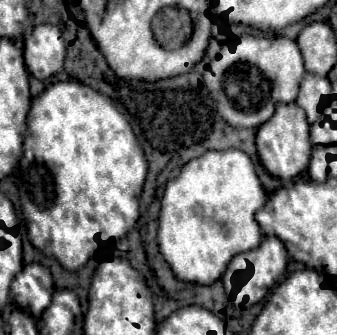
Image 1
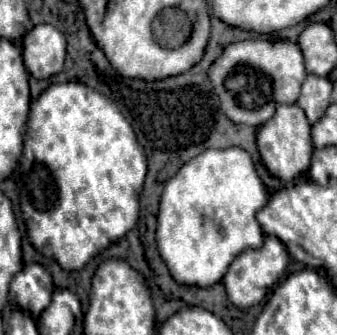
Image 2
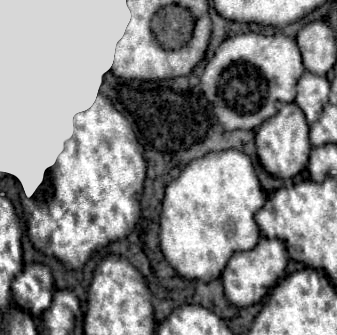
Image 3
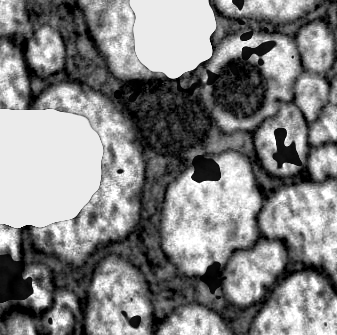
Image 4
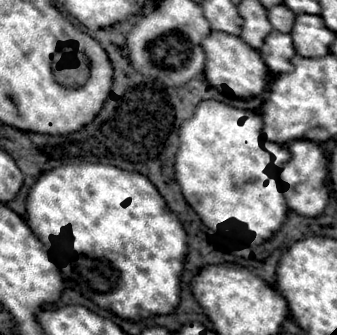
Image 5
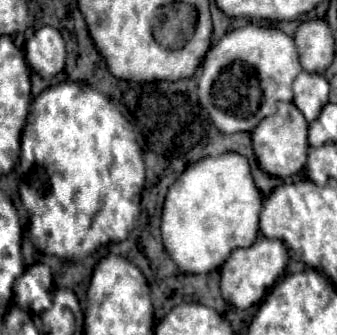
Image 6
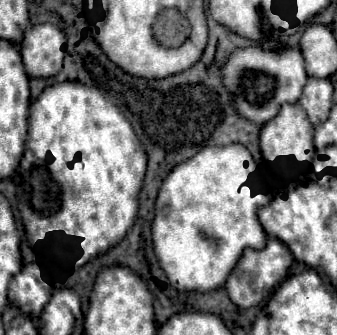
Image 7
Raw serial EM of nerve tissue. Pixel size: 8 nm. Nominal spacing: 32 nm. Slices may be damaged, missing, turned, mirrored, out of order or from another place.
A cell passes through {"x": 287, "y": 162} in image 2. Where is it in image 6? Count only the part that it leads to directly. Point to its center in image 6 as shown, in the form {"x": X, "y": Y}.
{"x": 281, "y": 144}

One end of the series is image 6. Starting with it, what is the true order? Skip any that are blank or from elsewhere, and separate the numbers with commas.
6, 4, 3, 1, 2, 5, 7

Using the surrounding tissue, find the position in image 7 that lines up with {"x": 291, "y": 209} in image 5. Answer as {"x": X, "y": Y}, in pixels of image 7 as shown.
{"x": 225, "y": 284}

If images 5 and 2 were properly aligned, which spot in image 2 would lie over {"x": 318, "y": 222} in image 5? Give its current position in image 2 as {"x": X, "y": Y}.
{"x": 234, "y": 313}

